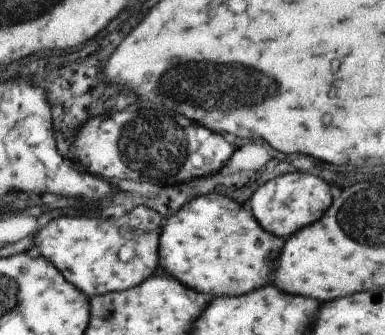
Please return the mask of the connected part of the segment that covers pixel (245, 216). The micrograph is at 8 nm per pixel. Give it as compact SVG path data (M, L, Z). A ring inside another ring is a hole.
M206 194L186 204L164 224L159 252L162 268L188 288L212 296L240 296L270 284L272 270L276 270L276 258L280 256L286 238L268 234L260 223L256 222L256 218L252 218L252 212L242 206L244 205L218 194Z

